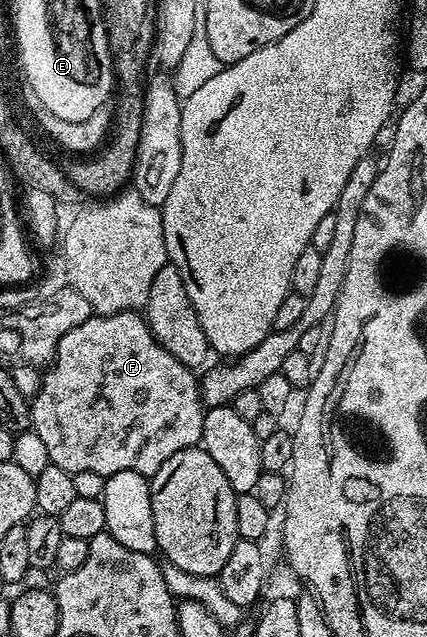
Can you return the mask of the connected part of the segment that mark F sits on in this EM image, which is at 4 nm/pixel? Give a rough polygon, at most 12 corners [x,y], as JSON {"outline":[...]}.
{"outline":[[136,311],[58,341],[49,463],[150,477],[200,443],[200,379]]}

